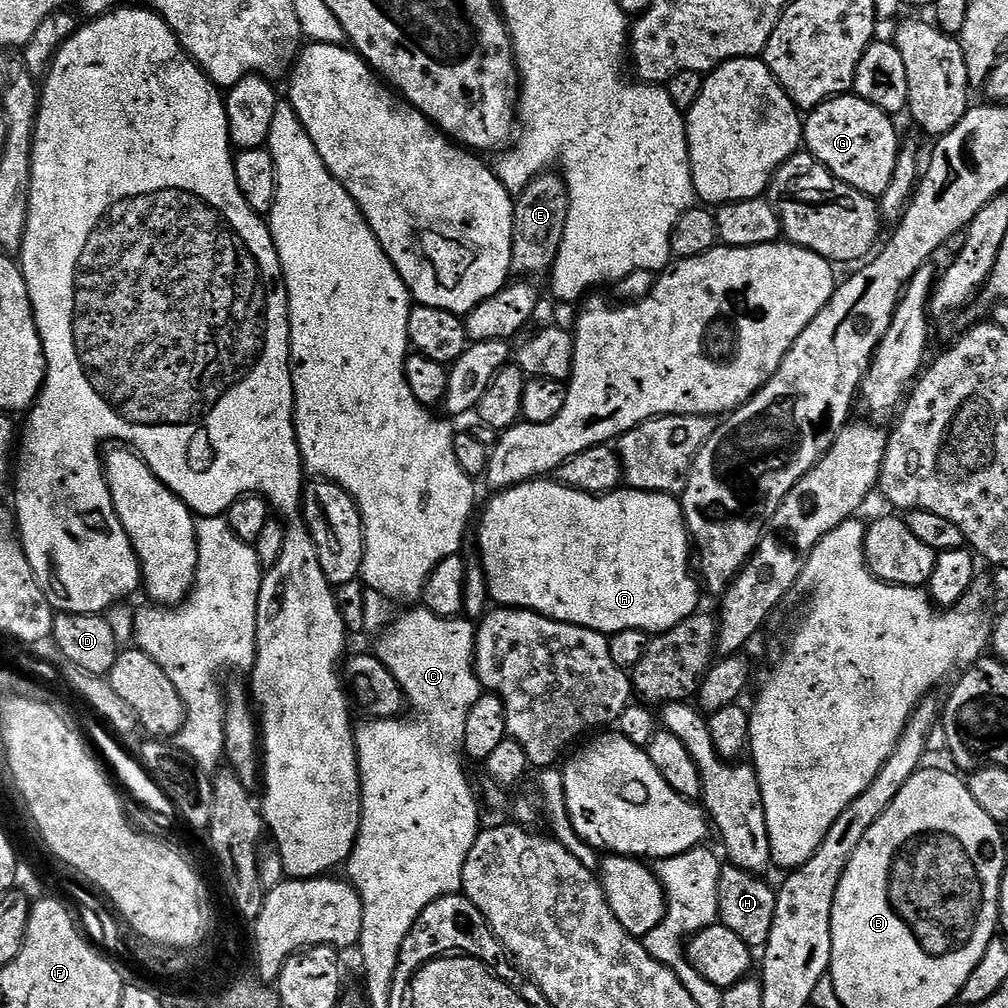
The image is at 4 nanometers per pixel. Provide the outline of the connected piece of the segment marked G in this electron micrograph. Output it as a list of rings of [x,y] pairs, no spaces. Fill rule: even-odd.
[[[855,94],[837,96],[811,109],[804,120],[804,144],[820,163],[842,182],[854,186],[873,198],[884,195],[890,178],[894,178],[896,160],[900,157],[902,141],[896,137],[893,117],[878,110]]]

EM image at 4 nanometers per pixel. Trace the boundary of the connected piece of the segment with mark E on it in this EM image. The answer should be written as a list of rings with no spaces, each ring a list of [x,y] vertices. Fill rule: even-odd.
[[[544,173],[533,179],[517,195],[514,206],[510,274],[518,278],[536,278],[532,276],[542,273],[545,275],[555,267],[558,250],[565,236],[569,208],[568,187],[559,173]]]

